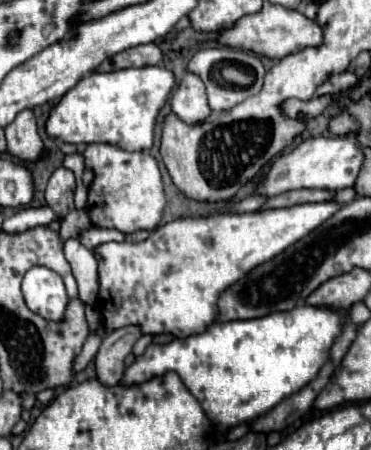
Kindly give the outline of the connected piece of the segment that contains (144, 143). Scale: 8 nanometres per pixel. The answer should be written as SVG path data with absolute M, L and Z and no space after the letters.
M130 67L110 73L94 71L82 77L82 81L50 109L46 133L74 145L110 143L126 151L150 149L154 143L156 115L172 89L174 75L164 67Z

